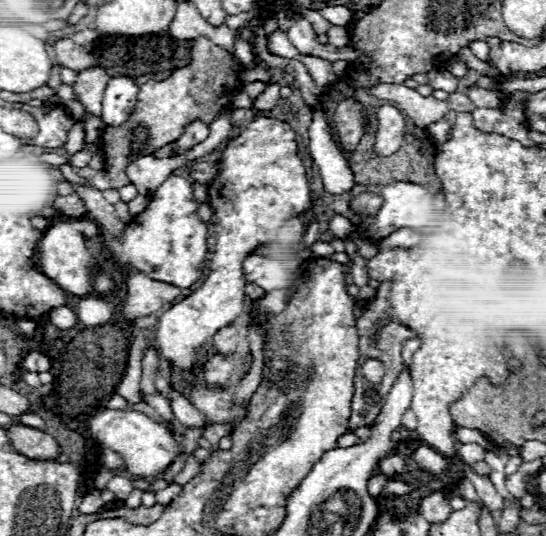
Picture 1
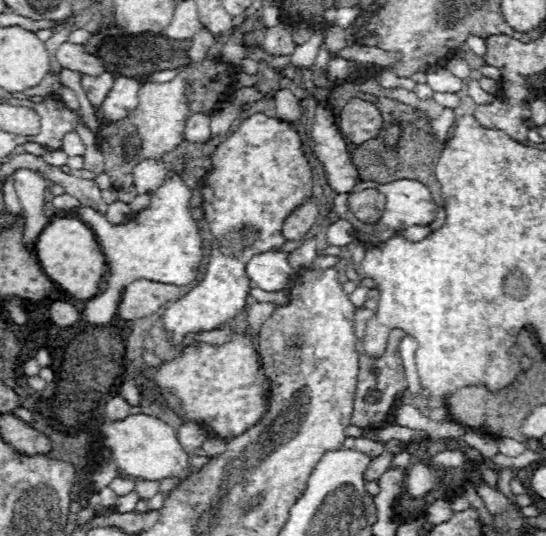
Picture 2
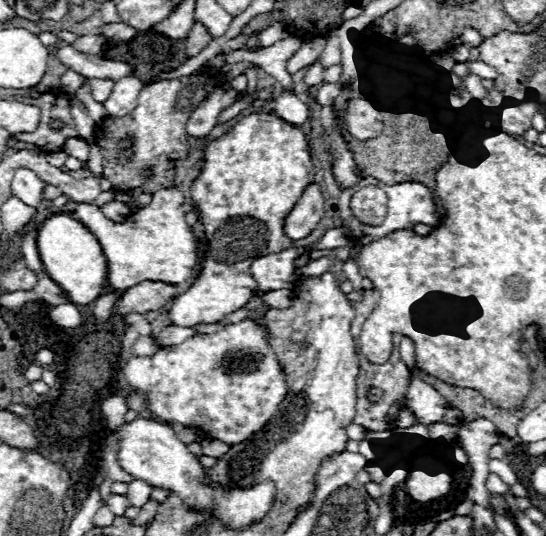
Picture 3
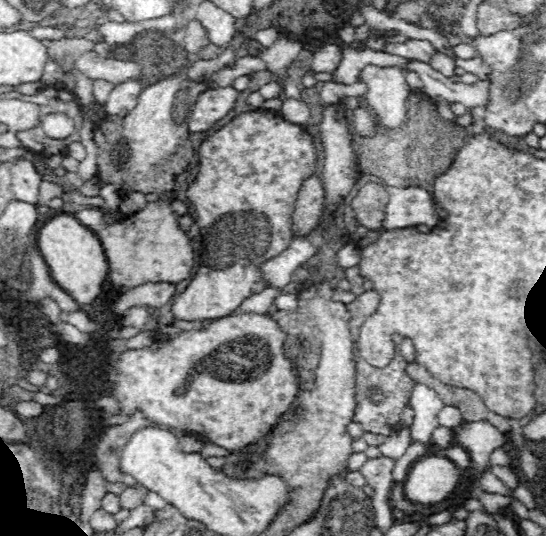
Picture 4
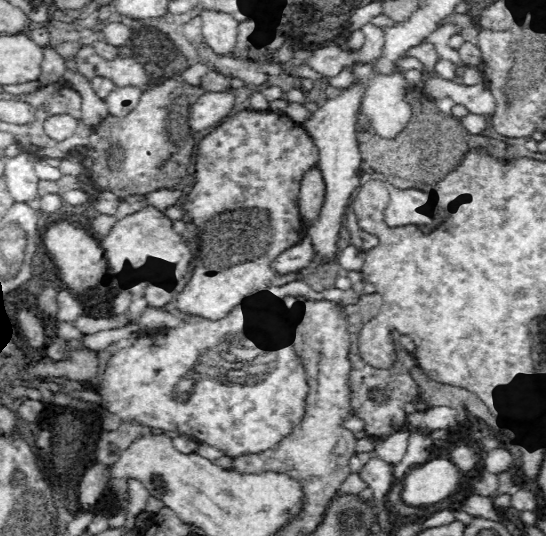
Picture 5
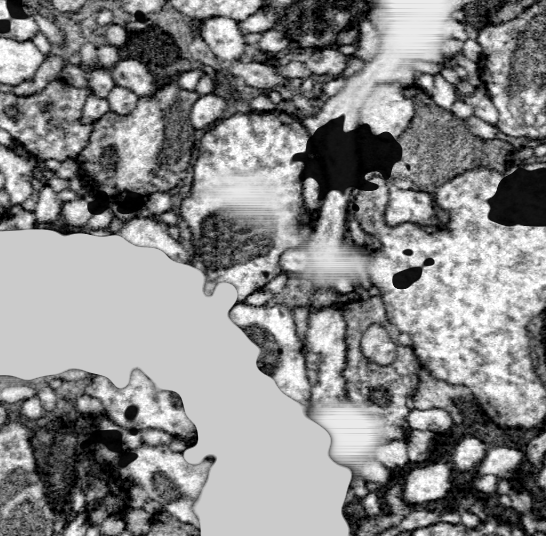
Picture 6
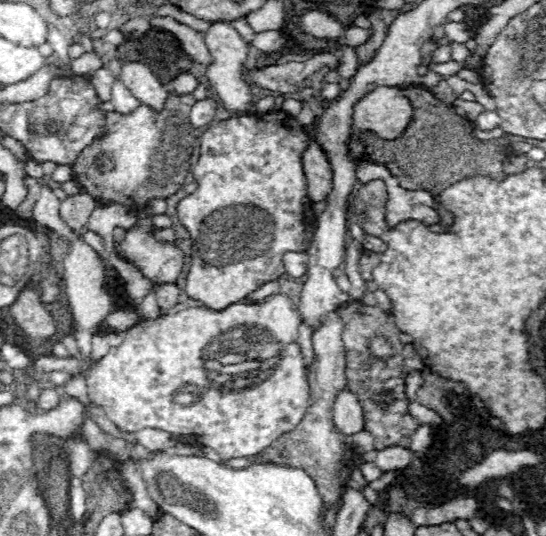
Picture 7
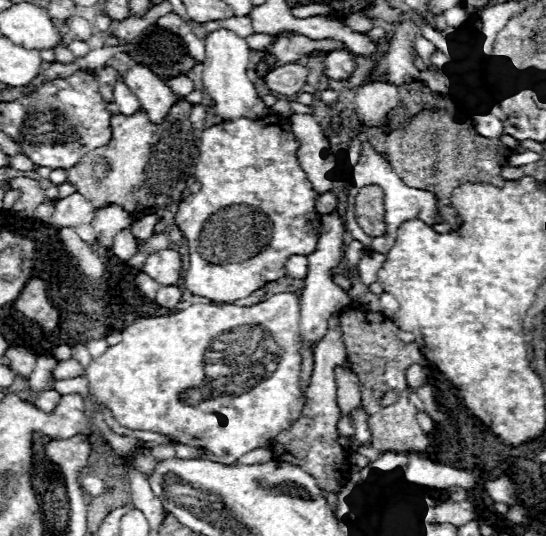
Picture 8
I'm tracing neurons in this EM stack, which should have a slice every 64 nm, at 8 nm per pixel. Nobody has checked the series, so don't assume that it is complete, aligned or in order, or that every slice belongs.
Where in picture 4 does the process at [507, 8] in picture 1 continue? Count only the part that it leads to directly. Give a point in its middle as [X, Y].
[527, 0]

